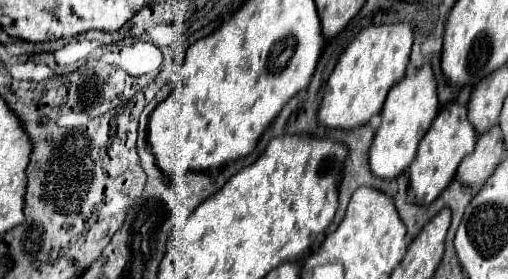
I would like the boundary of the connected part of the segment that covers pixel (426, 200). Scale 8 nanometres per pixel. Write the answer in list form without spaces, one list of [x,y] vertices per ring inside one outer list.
[[[455,102],[447,104],[433,120],[429,132],[423,136],[417,158],[409,166],[409,190],[417,204],[431,204],[445,190],[445,186],[449,186],[449,182],[455,178],[459,162],[473,152],[475,142],[477,132],[467,118],[467,108]]]

